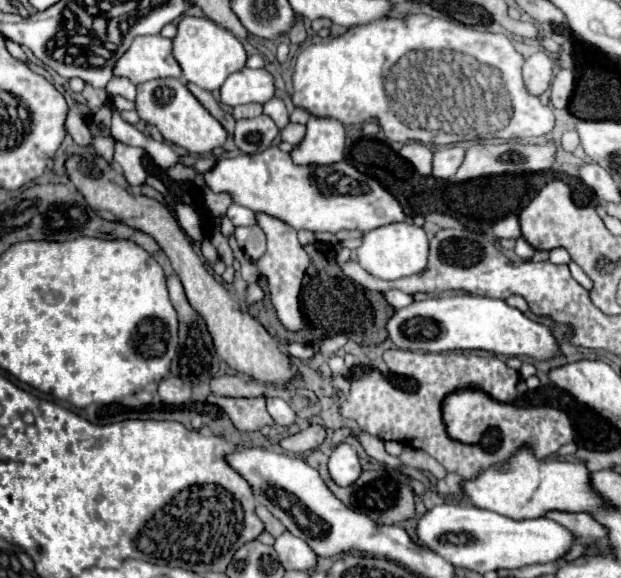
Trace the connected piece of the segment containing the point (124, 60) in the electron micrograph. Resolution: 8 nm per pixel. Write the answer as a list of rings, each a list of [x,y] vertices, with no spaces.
[[[138,36],[128,52],[118,60],[114,68],[114,76],[126,76],[130,78],[135,85],[148,82],[149,80],[168,78],[180,78],[182,68],[178,66],[176,58],[172,56],[172,40],[162,38],[162,36]]]

